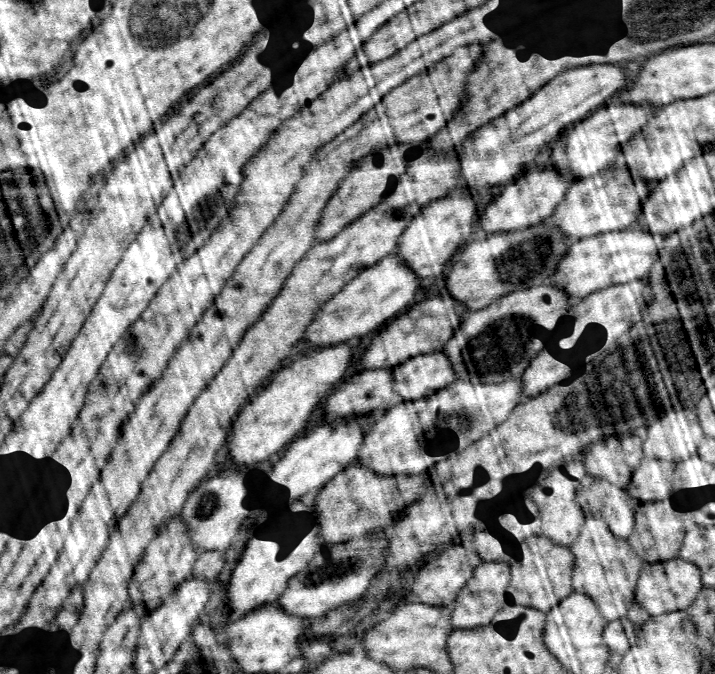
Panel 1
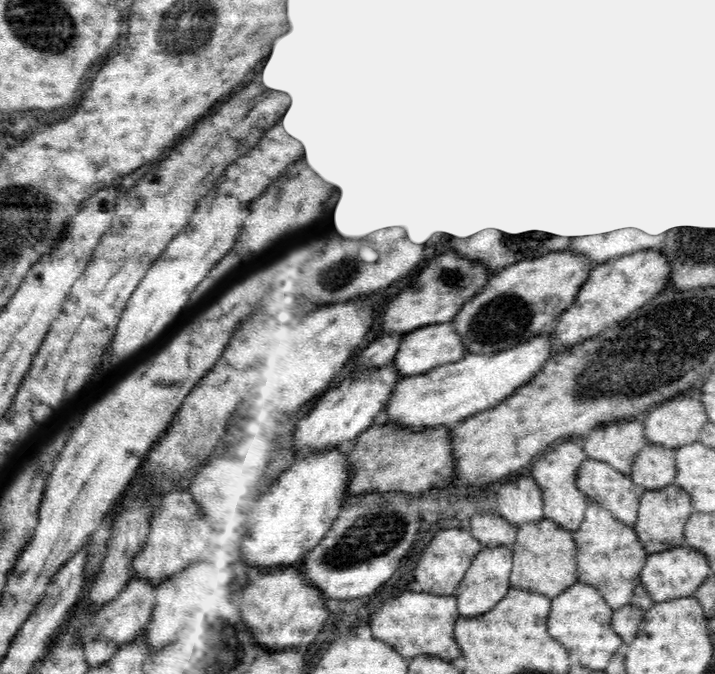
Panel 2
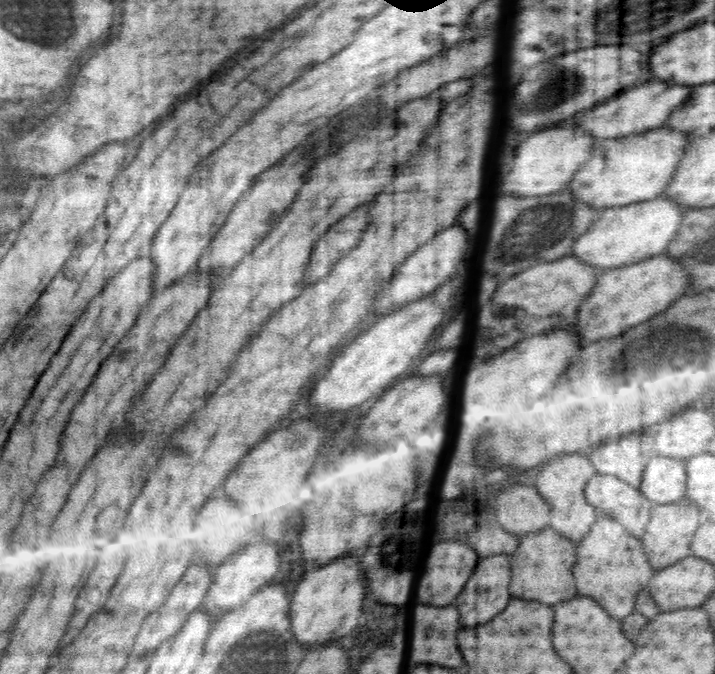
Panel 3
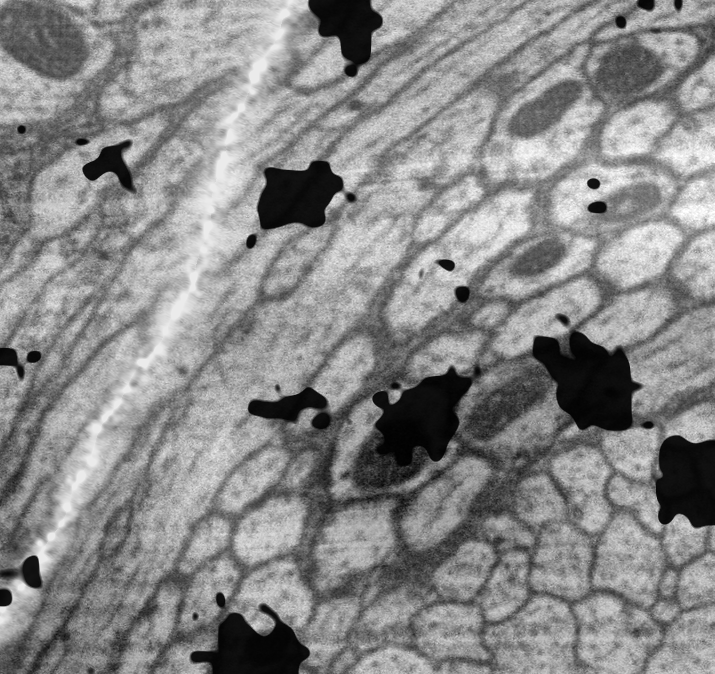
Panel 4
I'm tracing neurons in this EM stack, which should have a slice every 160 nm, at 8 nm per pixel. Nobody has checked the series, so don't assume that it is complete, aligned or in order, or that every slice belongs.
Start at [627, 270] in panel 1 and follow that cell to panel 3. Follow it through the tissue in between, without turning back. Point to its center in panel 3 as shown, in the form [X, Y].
[625, 235]

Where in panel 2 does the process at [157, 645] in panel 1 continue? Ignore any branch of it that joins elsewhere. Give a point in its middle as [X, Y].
[180, 600]

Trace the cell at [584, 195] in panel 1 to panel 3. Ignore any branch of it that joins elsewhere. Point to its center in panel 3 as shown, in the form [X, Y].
[628, 171]

